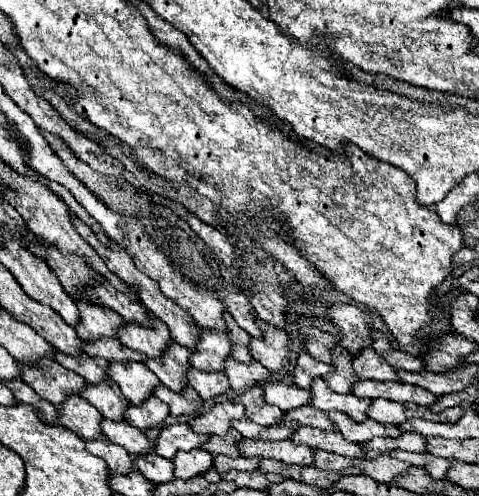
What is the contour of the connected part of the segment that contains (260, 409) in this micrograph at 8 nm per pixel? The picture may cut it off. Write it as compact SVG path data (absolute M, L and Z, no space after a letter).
M254 386L254 388L246 390L240 398L242 398L242 404L246 408L246 416L250 420L254 420L256 424L274 426L274 424L282 422L284 412L280 408L274 408L272 404L266 404L266 400L262 398L262 388L260 386Z

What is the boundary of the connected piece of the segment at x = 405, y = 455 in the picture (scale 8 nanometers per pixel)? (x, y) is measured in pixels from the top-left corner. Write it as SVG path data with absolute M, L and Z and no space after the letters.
M394 450L394 452L390 452L390 456L398 458L398 460L404 460L404 462L408 462L408 464L412 464L412 466L422 466L422 468L426 468L428 474L430 474L434 480L446 478L446 472L448 472L448 468L450 468L450 464L452 464L450 460L436 458L436 456L428 454L428 452L424 452L424 454L412 454L412 452L404 452L404 450Z

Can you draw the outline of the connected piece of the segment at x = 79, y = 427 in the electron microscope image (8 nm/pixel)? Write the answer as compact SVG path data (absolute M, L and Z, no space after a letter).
M68 396L60 406L60 424L84 440L96 440L102 436L102 420L104 416L80 396Z

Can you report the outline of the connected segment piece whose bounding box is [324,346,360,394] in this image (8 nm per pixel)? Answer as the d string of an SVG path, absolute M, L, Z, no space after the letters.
M334 348L334 372L330 376L324 376L324 380L338 394L352 394L352 388L360 378L354 376L352 354L348 354L346 348Z

